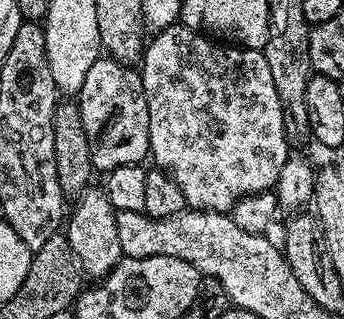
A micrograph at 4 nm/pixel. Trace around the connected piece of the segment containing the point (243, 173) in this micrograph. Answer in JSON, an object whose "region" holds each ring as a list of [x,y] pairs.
{"region":[[[175,22],[169,28],[161,29],[155,36],[158,37],[151,44],[149,41],[145,45],[140,61],[142,85],[148,102],[148,118],[150,119],[148,134],[150,135],[150,156],[154,160],[153,163],[157,167],[169,171],[176,186],[180,186],[180,191],[183,192],[187,205],[199,212],[229,213],[234,204],[240,202],[245,196],[269,193],[277,185],[280,170],[291,155],[292,144],[286,139],[284,114],[280,110],[280,98],[276,98],[276,86],[272,86],[272,70],[268,70],[265,51],[241,46],[223,46],[211,39],[209,35],[193,32],[181,22]]]}

